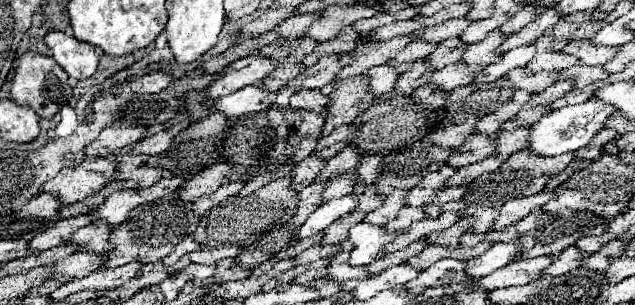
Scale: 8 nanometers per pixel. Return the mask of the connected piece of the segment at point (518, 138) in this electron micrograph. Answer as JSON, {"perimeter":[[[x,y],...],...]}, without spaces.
{"perimeter":[[[512,121],[512,131],[498,133],[498,153],[496,155],[512,155],[524,149],[526,135],[528,135],[528,127],[522,127],[516,121]]]}

